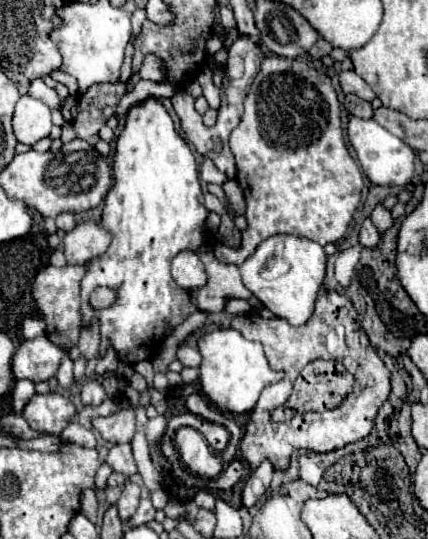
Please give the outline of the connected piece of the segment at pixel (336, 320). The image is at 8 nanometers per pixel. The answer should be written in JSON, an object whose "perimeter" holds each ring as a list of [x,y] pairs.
{"perimeter":[[[326,292],[324,296],[320,296],[316,300],[316,310],[312,318],[302,326],[290,326],[282,318],[260,318],[258,314],[240,314],[232,320],[232,328],[238,330],[244,338],[260,342],[264,346],[270,368],[284,372],[286,380],[290,378],[294,382],[300,370],[316,358],[340,360],[346,366],[346,370],[354,376],[353,392],[336,410],[326,410],[324,414],[302,414],[284,424],[270,420],[270,412],[274,410],[270,394],[282,394],[282,384],[268,386],[262,392],[254,412],[250,414],[250,422],[246,424],[246,432],[240,444],[242,460],[252,470],[258,468],[262,460],[270,460],[276,470],[286,470],[290,466],[290,456],[294,450],[304,448],[322,454],[344,448],[346,444],[358,442],[364,436],[368,436],[368,432],[374,426],[378,408],[390,394],[390,372],[378,358],[376,350],[370,346],[368,336],[358,322],[356,310],[346,296],[338,292]]]}

